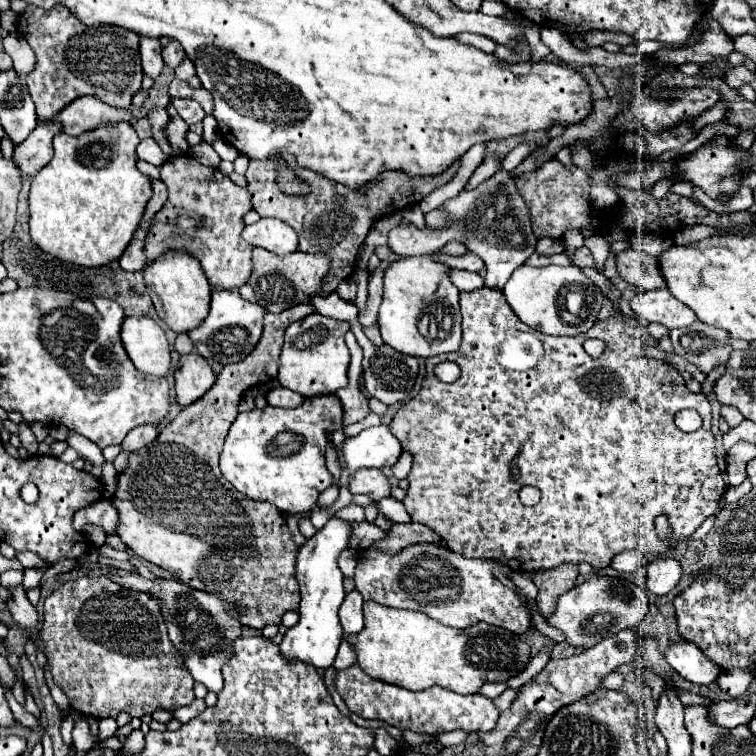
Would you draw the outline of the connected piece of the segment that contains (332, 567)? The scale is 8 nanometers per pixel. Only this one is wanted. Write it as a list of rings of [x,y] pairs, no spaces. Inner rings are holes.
[[[331,516],[327,524],[317,530],[313,538],[309,538],[299,554],[297,554],[297,580],[301,590],[301,620],[287,630],[283,642],[279,644],[281,654],[291,660],[301,660],[305,664],[313,664],[315,668],[329,668],[335,662],[337,648],[343,638],[343,628],[339,624],[337,610],[345,598],[343,590],[343,574],[337,566],[339,554],[349,548],[351,538],[351,522],[341,520],[337,516]]]

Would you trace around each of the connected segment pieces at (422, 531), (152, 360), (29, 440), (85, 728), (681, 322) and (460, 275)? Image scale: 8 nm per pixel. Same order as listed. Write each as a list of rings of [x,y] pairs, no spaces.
[[[409,522],[409,524],[393,524],[389,536],[377,544],[381,544],[385,552],[399,552],[401,548],[417,542],[443,542],[443,538],[435,530],[427,528],[425,524]]]
[[[125,318],[121,328],[123,346],[131,362],[145,374],[165,376],[171,368],[171,350],[165,330],[153,318]]]
[[[27,422],[19,424],[19,440],[21,440],[21,444],[27,448],[27,452],[31,456],[37,454],[37,438],[33,436],[33,432],[31,432],[31,428],[29,428]]]
[[[85,717],[78,719],[72,730],[72,742],[76,751],[88,751],[98,741],[97,736],[92,736],[89,732],[89,724]]]
[[[649,290],[633,298],[633,310],[639,318],[647,322],[657,322],[667,326],[669,330],[673,328],[683,328],[693,322],[697,322],[697,316],[693,310],[685,308],[669,290]]]
[[[451,270],[451,278],[453,284],[461,290],[461,292],[473,292],[479,290],[483,286],[483,278],[477,272],[465,272],[465,270]]]

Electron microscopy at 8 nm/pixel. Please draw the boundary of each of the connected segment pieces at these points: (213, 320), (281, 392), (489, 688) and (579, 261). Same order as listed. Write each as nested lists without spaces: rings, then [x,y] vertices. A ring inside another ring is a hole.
[[[215,290],[211,296],[211,310],[207,318],[201,322],[199,328],[189,332],[195,344],[195,352],[199,352],[209,362],[219,362],[223,366],[243,360],[249,352],[253,352],[253,348],[261,340],[263,316],[265,308],[243,300],[237,290]]]
[[[277,388],[277,390],[271,390],[267,394],[267,402],[271,406],[279,406],[279,408],[297,408],[305,402],[305,398],[293,390],[287,390],[287,388]]]
[[[489,682],[489,684],[481,686],[479,694],[481,694],[481,696],[485,696],[485,698],[497,698],[505,688],[507,688],[507,686],[505,686],[503,682],[501,682],[501,684],[493,684],[493,682]]]
[[[581,246],[581,248],[571,256],[571,262],[573,262],[575,266],[579,266],[579,268],[595,268],[595,266],[597,266],[595,260],[593,260],[593,254],[591,254],[589,248],[585,248],[585,246]]]

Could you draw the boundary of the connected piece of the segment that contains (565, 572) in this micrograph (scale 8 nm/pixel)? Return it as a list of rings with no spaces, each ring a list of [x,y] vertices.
[[[571,562],[561,564],[553,570],[539,570],[539,572],[531,574],[531,580],[539,588],[537,606],[545,618],[549,616],[549,612],[553,612],[553,604],[555,604],[557,596],[565,594],[569,588],[575,586],[577,576],[579,576],[577,564],[571,564]]]

